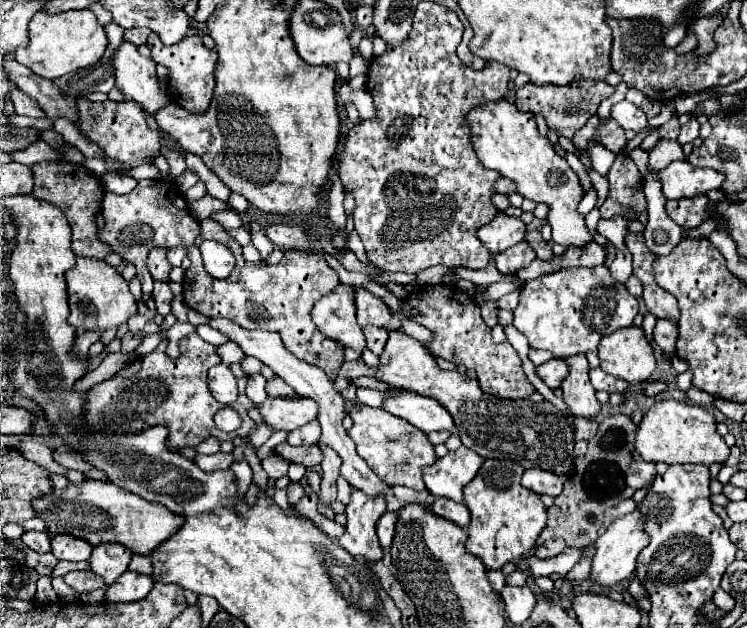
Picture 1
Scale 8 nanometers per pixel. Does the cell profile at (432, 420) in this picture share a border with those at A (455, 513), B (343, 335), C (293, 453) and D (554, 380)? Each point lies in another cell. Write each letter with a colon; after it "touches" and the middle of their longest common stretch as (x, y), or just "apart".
A: apart
B: apart
C: apart
D: apart

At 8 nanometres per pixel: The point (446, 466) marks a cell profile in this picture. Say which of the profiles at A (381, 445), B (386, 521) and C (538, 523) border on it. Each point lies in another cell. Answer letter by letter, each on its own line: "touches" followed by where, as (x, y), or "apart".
A: touches (422, 473)
B: apart
C: touches (471, 479)

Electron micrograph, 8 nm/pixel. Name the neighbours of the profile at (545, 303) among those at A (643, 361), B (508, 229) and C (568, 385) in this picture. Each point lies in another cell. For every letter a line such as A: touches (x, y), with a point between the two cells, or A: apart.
A: touches (610, 334)
B: apart
C: touches (574, 354)

